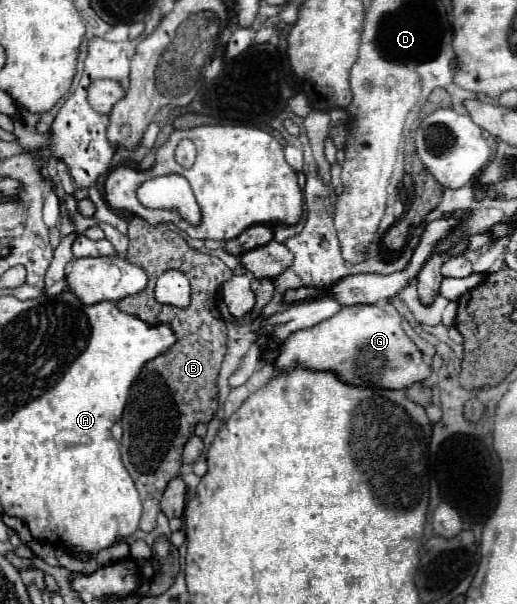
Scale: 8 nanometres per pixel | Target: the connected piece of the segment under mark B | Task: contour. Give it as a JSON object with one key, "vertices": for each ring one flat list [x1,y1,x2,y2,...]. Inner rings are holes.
{"vertices":[[132,216,128,222,128,256,126,260,144,268,148,274,146,290,126,296,116,302,118,310,132,314,150,326,168,324,176,334,176,346,172,350,146,362,130,388,130,400,122,414,124,436,120,442,122,462,136,482,140,500,144,506,140,530,150,532,156,526,160,512,160,498,172,478,178,476,182,466,182,448,194,434,198,422,208,424,218,412,218,372,226,352,226,324,216,308,218,288,232,278,222,260,210,254,192,250,174,230,164,226,150,226,146,220],[162,268,174,268,186,274,192,286,192,302,186,310,174,306,162,306,154,298,154,282,162,274]]}

